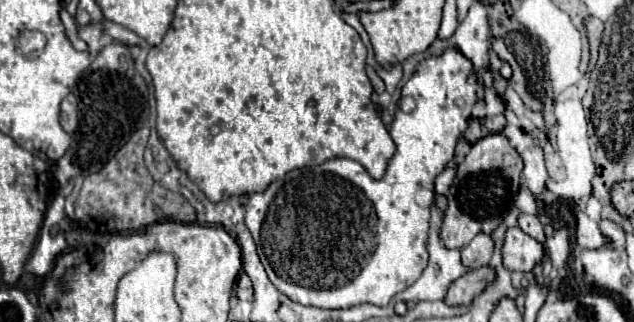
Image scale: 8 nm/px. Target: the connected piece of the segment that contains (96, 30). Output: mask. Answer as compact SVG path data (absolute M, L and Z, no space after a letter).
M90 23L90 25L86 25L86 27L80 27L80 37L88 43L88 47L90 47L90 55L94 57L94 55L98 55L98 51L102 49L102 45L100 45L100 37L102 37L102 23Z

